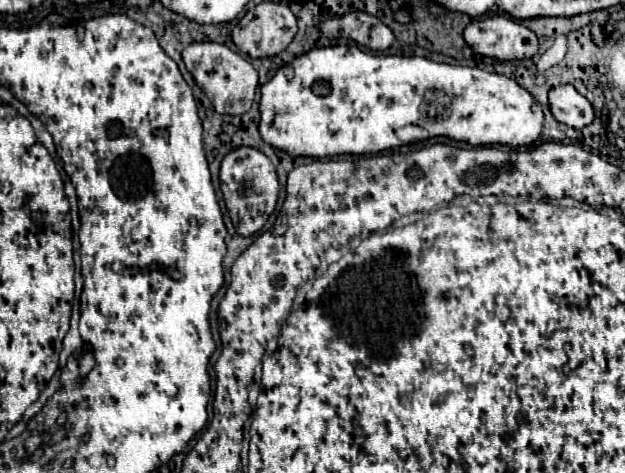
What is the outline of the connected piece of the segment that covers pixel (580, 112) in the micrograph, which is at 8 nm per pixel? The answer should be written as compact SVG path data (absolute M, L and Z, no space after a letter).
M571 84L555 86L549 90L549 106L561 124L567 124L571 128L583 128L589 126L595 118L591 102L581 96Z

